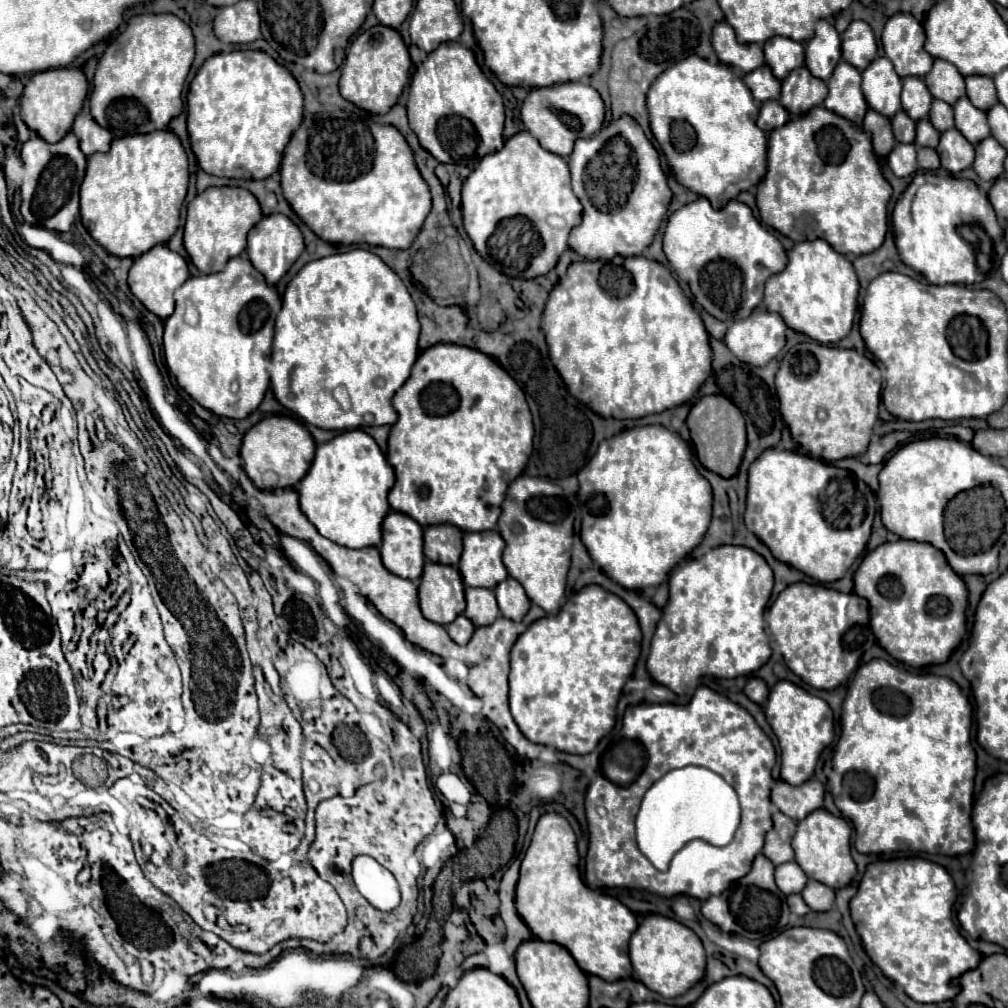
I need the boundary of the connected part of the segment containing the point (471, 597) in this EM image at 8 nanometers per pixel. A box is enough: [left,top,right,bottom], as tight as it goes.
[465,588,499,626]

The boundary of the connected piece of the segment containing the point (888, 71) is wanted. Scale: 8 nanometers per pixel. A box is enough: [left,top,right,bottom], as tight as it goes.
[863,58,901,116]

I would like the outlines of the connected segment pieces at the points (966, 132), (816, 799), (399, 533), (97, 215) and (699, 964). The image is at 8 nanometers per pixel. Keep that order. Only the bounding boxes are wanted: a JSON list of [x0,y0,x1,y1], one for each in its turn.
[[953,98,989,144],[771,778,825,822],[379,512,423,580],[81,130,187,258],[629,914,705,998]]

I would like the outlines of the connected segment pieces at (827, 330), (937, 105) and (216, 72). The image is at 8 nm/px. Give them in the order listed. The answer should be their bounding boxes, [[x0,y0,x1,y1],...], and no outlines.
[[763,238,859,344],[929,100,953,132],[187,50,303,180]]

